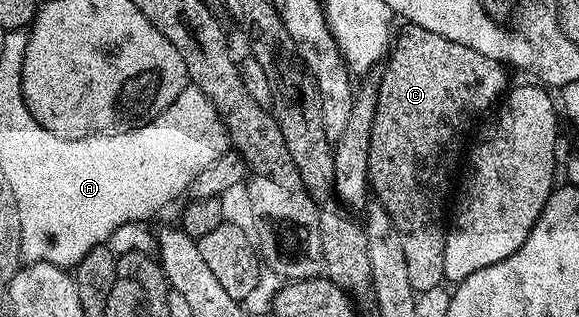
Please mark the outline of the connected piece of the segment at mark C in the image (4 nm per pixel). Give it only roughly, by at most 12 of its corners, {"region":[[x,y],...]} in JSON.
{"region":[[396,38],[369,189],[416,294],[442,287],[445,196],[506,66]]}

